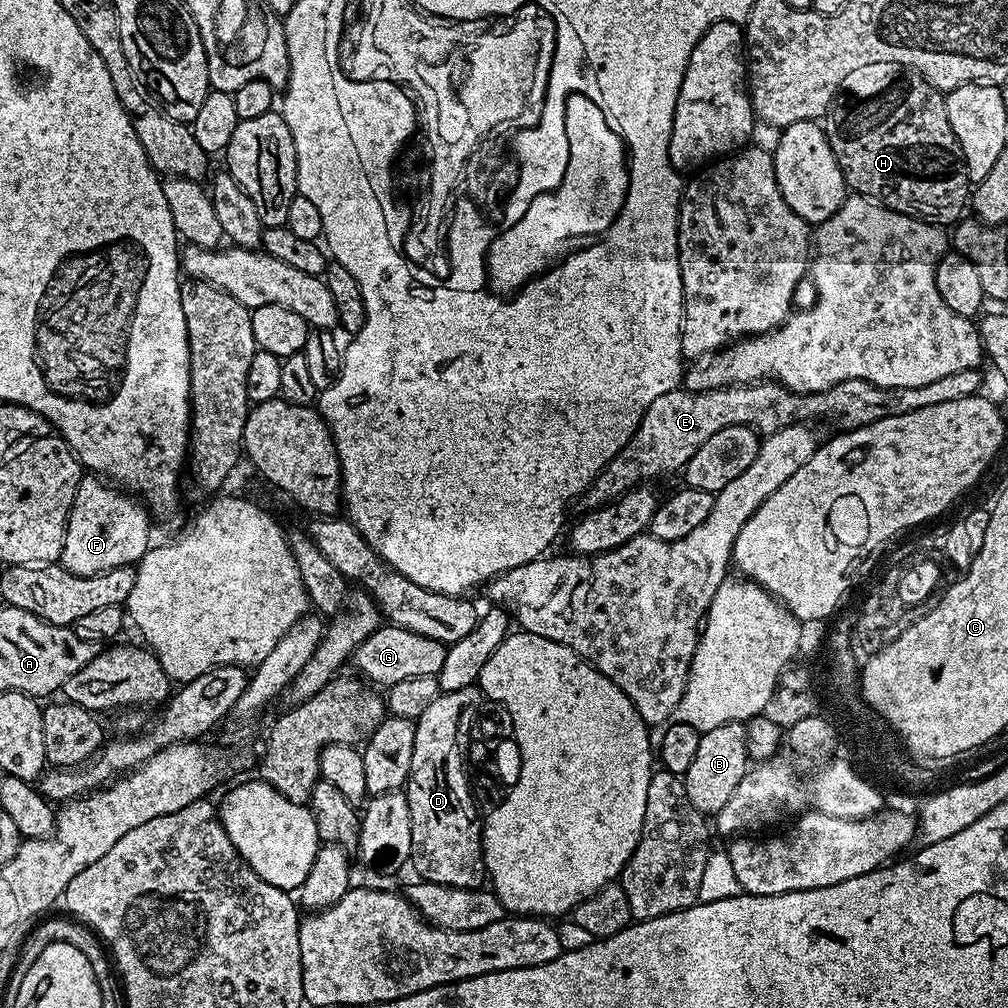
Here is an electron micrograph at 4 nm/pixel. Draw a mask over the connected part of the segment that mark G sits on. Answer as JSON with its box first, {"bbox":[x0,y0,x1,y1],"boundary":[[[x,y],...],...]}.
{"bbox":[351,623,447,686],"boundary":[[[385,623],[356,647],[351,663],[356,664],[355,671],[365,681],[376,686],[391,686],[402,682],[402,678],[414,678],[418,674],[439,676],[447,653],[446,645],[434,638],[422,638],[422,634],[414,634],[410,630],[402,630],[396,624]]]}

